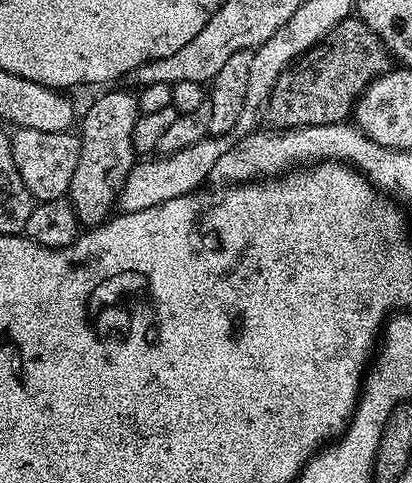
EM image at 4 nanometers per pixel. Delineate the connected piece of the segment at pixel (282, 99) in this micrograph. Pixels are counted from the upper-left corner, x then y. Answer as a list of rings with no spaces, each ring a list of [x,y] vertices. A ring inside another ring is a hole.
[[[341,20],[321,44],[309,48],[293,66],[278,75],[264,109],[265,123],[267,120],[274,130],[343,123],[353,113],[362,91],[391,68],[392,60],[385,46],[363,20]]]

